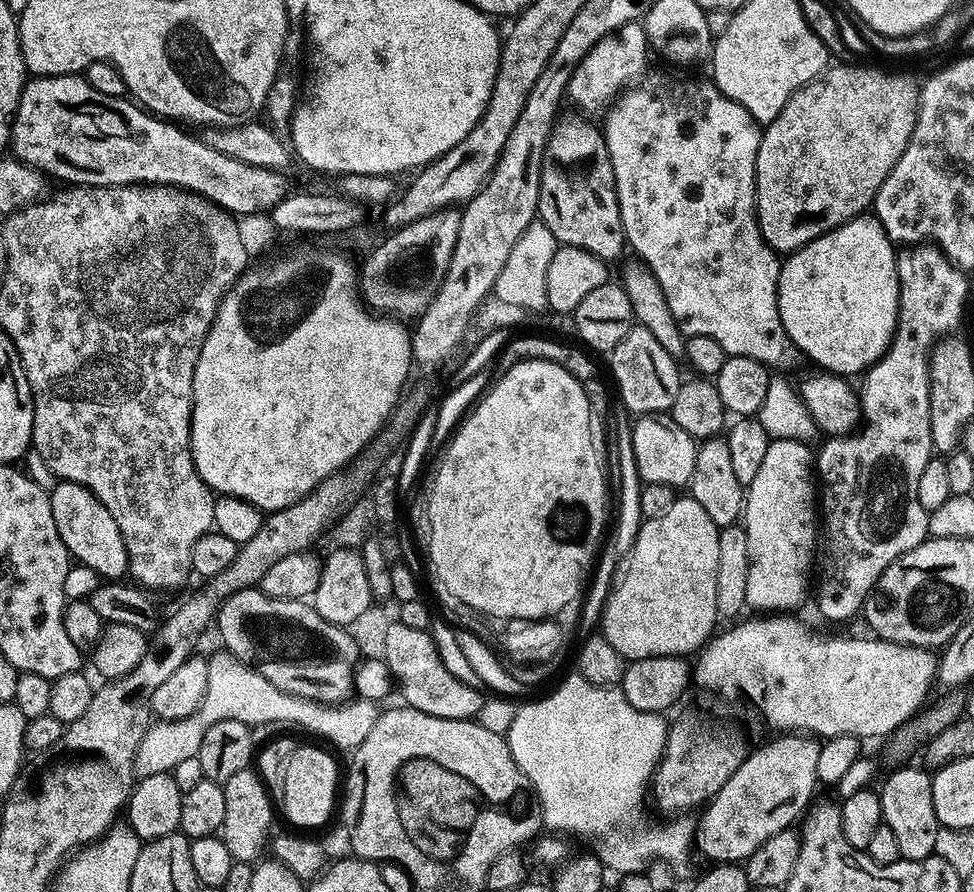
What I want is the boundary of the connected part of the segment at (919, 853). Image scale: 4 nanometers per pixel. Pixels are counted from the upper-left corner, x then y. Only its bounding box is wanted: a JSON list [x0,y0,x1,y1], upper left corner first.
[879,766,941,860]

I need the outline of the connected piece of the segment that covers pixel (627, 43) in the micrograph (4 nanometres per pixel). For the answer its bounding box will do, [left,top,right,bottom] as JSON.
[567,23,650,109]

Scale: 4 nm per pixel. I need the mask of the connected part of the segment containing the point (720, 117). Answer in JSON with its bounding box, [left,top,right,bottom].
[602,72,798,370]

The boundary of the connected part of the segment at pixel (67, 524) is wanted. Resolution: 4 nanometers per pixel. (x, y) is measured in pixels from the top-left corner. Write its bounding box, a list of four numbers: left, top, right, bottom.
[51,480,128,578]

